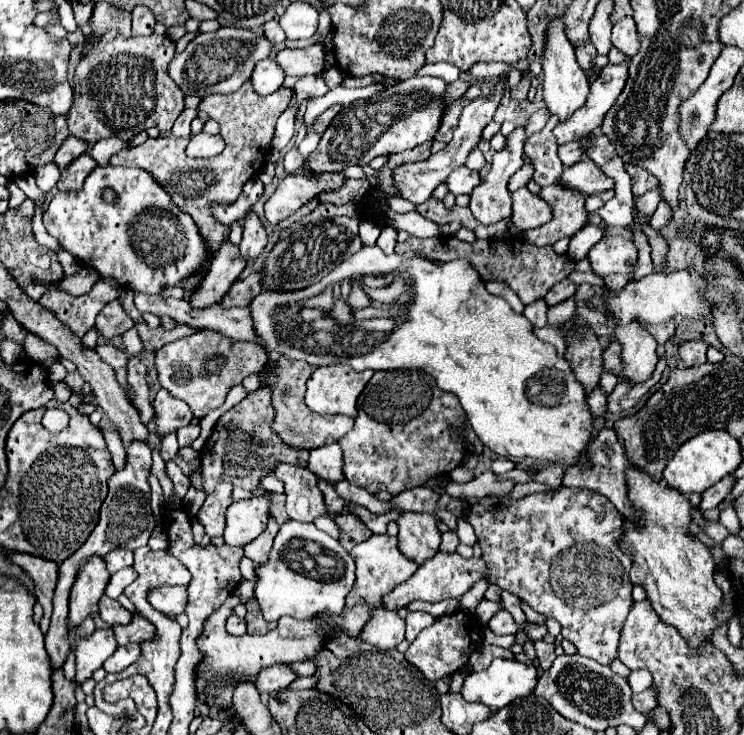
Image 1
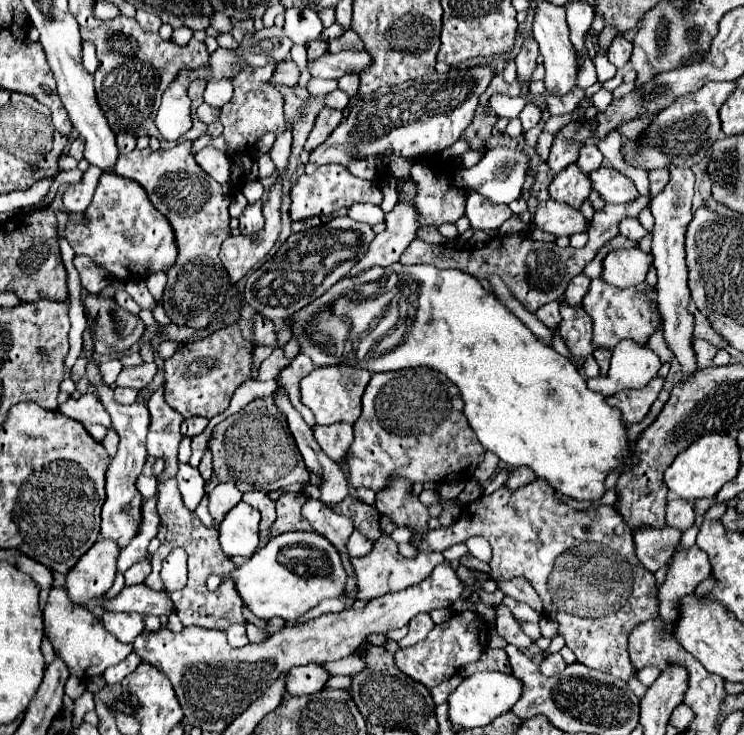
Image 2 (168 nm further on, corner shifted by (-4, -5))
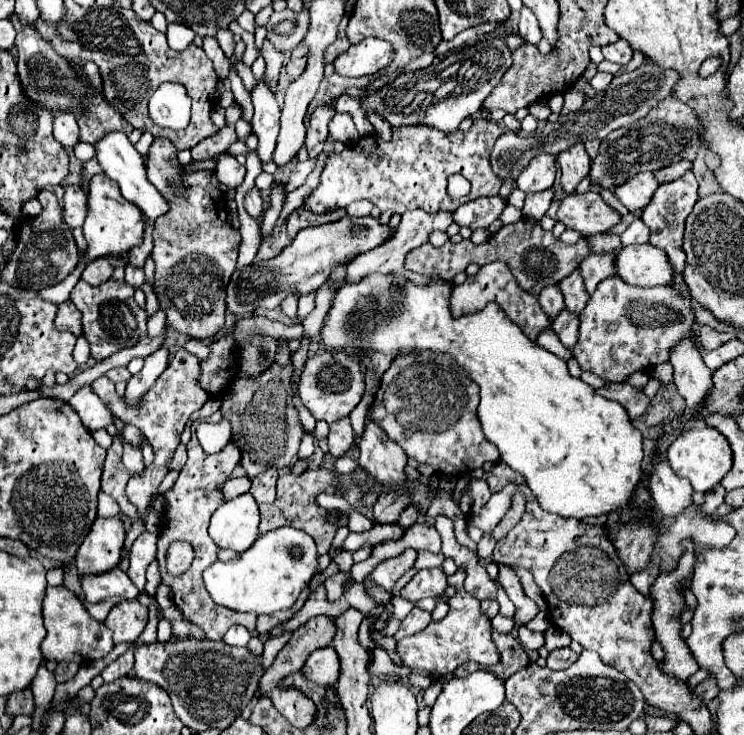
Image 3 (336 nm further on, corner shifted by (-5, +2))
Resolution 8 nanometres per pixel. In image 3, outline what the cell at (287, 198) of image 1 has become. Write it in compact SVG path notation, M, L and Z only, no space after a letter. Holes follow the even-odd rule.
M475 120L471 130L467 132L453 132L453 134L443 134L435 128L429 126L405 126L405 128L393 128L393 140L383 142L379 136L367 136L361 138L359 144L349 146L341 154L331 152L325 168L321 172L321 184L305 198L303 208L311 212L331 212L337 208L345 208L355 200L371 200L375 206L379 206L381 212L391 210L393 214L403 214L413 208L423 208L427 212L437 212L437 210L457 210L461 204L481 198L481 196L497 196L501 188L501 180L491 172L489 166L489 154L493 150L495 140L503 134L503 130L491 122L491 120ZM451 174L463 174L471 182L471 192L459 200L451 198L447 194L447 178Z

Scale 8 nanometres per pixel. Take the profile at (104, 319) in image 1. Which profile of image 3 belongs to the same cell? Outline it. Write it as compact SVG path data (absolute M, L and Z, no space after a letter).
M79 280L71 292L71 300L83 314L83 336L89 340L91 356L97 360L109 358L121 348L133 346L147 336L147 314L135 304L133 288L125 282L107 280L101 286L89 286L87 282Z

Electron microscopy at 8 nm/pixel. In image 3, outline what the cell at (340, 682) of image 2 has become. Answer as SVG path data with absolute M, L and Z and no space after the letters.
M375 648L373 653L375 655L374 662L367 666L367 671L371 676L386 676L394 672L399 678L411 673L422 673L424 676L433 678L433 676L429 676L427 672L413 672L413 670L409 670L406 666L397 666L390 660L387 652L382 649Z

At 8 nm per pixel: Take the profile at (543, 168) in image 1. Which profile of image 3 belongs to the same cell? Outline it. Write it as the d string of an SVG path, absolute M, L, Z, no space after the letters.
M569 88L569 90L565 92L565 104L563 104L563 108L561 108L561 114L575 112L583 102L585 102L585 94L579 92L577 88Z

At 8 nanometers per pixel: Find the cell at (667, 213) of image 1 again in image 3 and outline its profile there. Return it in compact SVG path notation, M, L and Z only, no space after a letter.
M599 234L599 236L589 236L589 244L593 252L599 254L609 254L611 250L617 250L621 246L621 236L619 234Z

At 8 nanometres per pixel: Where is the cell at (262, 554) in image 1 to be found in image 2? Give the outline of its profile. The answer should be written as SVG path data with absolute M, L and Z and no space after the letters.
M262 491L244 493L242 501L246 501L248 505L252 505L252 507L256 507L256 509L260 509L260 537L262 537L262 545L264 545L264 541L268 539L268 529L270 529L270 525L272 525L274 519L276 519L274 501L272 501L266 493L262 493Z

